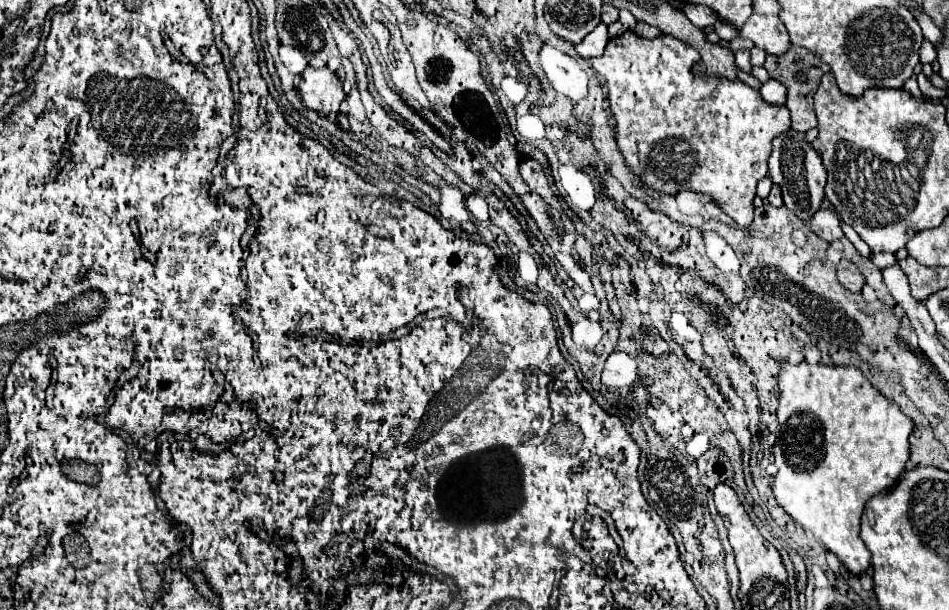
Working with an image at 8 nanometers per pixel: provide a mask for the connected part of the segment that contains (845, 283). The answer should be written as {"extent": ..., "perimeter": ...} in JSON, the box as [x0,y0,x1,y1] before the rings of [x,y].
{"extent":[836,259,864,293],"perimeter":[[[842,259],[838,265],[836,265],[836,275],[838,275],[838,281],[842,287],[846,287],[848,291],[852,293],[858,293],[864,285],[864,277],[860,275],[860,271],[856,269],[856,265],[852,265],[850,261]]]}

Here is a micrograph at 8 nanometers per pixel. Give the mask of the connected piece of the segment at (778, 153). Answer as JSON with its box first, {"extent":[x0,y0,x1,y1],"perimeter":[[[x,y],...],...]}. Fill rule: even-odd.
{"extent":[768,129,826,221],"perimeter":[[[790,129],[788,133],[782,133],[780,137],[776,137],[776,141],[772,143],[772,155],[768,159],[768,175],[770,179],[780,185],[782,189],[782,197],[784,197],[784,205],[800,219],[808,221],[816,211],[820,211],[824,197],[824,185],[826,185],[826,169],[818,157],[818,153],[814,153],[814,149],[804,141],[804,133],[796,133],[794,129]]]}

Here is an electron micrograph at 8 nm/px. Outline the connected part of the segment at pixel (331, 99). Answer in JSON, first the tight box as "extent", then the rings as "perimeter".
{"extent":[298,65,344,115],"perimeter":[[[308,65],[302,73],[298,91],[300,91],[300,99],[302,99],[304,107],[308,107],[320,115],[336,113],[340,103],[344,101],[342,81],[328,67],[314,69]]]}

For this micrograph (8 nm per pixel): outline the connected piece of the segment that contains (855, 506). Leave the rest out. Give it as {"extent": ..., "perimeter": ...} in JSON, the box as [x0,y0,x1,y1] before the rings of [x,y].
{"extent":[772,361,914,577],"perimeter":[[[802,361],[796,367],[784,363],[780,367],[780,407],[778,407],[778,439],[772,447],[778,473],[774,477],[774,497],[780,505],[790,505],[786,513],[802,525],[804,531],[814,533],[822,545],[834,553],[846,569],[860,577],[870,569],[870,551],[858,537],[860,517],[866,501],[876,493],[882,493],[896,485],[906,471],[910,457],[908,437],[914,429],[914,421],[906,417],[896,403],[884,399],[870,381],[856,367],[830,367],[808,365]]]}

